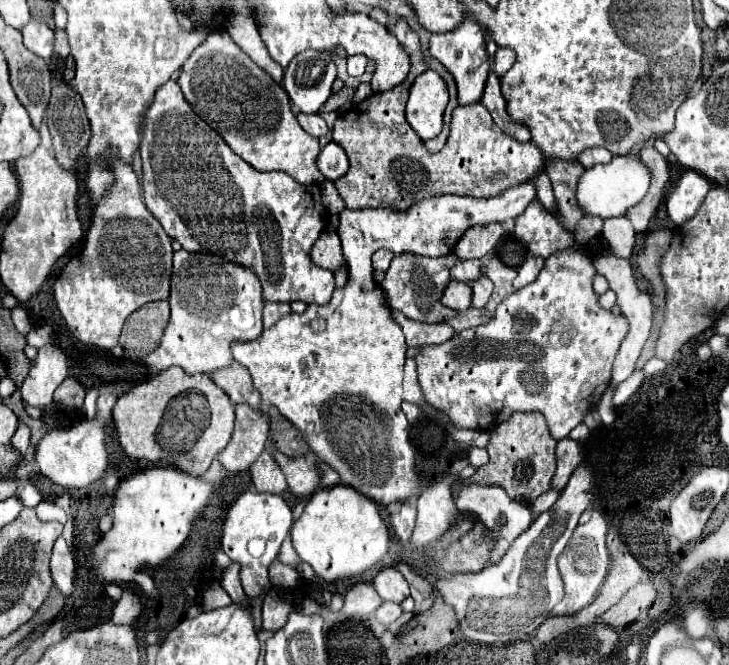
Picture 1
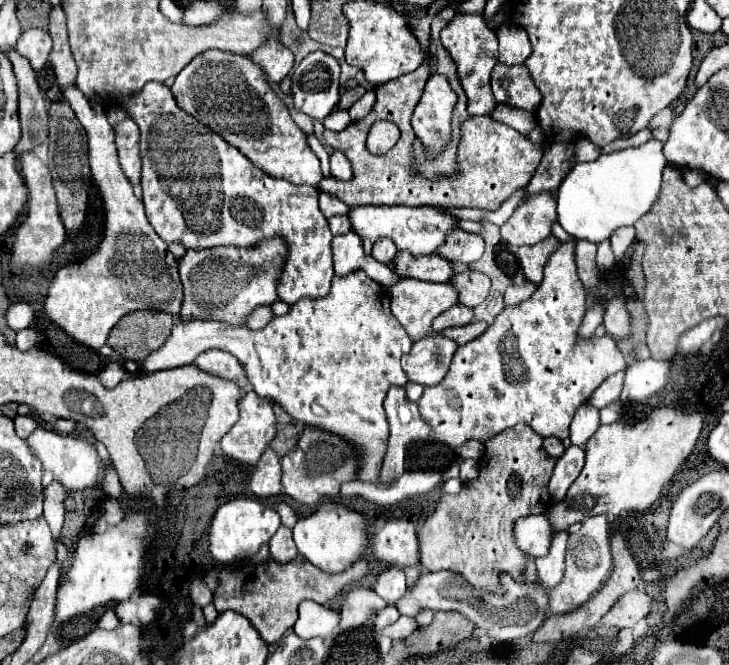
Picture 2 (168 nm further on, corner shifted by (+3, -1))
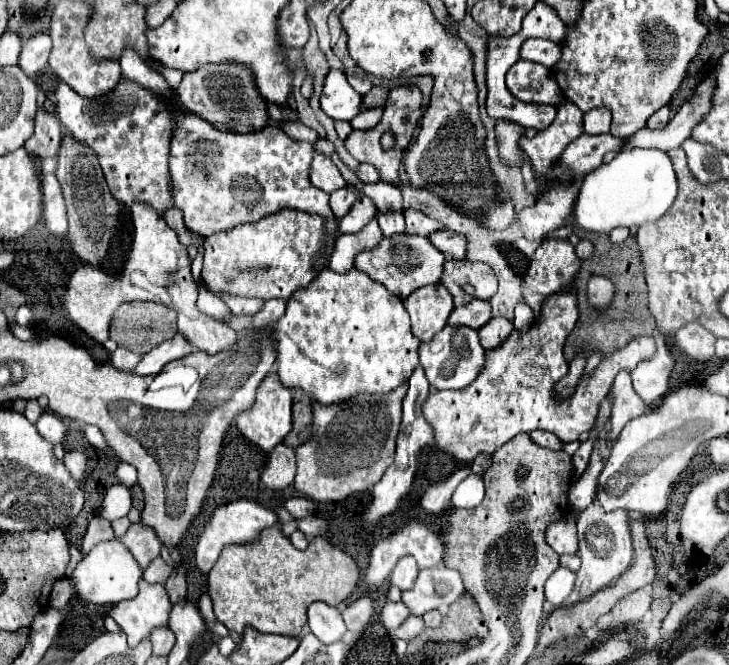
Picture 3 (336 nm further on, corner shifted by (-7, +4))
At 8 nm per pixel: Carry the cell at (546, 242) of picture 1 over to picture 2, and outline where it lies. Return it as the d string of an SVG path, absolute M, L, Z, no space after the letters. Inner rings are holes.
M548 236L544 242L538 242L534 246L520 246L516 257L521 268L524 268L524 274L528 280L532 280L534 284L540 284L542 268L558 244L560 244L558 238Z

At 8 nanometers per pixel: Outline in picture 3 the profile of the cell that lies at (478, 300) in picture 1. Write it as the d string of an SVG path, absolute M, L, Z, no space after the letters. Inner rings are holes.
M468 259L446 261L440 283L450 291L456 307L474 299L490 299L498 287L496 275L486 263Z

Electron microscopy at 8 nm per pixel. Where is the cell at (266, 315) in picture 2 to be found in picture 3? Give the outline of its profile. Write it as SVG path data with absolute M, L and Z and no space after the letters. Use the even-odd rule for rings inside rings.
M216 293L224 303L226 303L226 307L232 311L232 313L236 313L236 315L252 315L252 313L256 313L262 305L264 305L264 301L262 299L246 299L246 297L234 297L234 295L230 295L230 293Z

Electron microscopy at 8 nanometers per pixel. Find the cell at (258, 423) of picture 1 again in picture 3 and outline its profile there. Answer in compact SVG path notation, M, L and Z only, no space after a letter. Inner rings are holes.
M272 371L264 377L264 381L260 383L258 387L258 393L256 393L256 401L250 409L242 411L238 417L236 417L236 423L238 423L238 429L240 433L256 443L258 447L262 447L264 451L272 451L278 443L282 443L282 439L288 435L288 431L292 429L292 389L284 387L278 379L278 373Z

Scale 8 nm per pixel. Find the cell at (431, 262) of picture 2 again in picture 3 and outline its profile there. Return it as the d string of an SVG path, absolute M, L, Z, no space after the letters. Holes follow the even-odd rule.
M394 233L392 237L382 237L382 241L372 251L362 251L354 259L354 267L364 271L372 281L384 285L400 299L406 299L414 289L438 283L442 275L444 255L430 243L428 237Z

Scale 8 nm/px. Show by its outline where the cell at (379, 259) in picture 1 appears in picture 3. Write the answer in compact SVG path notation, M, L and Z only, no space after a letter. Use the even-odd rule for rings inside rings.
M386 211L386 213L378 213L378 223L380 229L386 237L394 235L394 233L404 233L406 225L404 225L404 215L402 211Z

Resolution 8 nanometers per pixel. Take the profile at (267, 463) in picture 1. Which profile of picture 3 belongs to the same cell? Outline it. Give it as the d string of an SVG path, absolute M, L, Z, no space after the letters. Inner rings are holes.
M276 445L270 453L270 461L266 469L262 471L262 483L268 489L280 491L286 489L288 485L294 483L296 475L296 459L294 459L294 449L288 445Z

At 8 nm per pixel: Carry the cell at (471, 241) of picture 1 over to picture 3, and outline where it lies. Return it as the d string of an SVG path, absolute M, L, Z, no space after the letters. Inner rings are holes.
M442 229L442 231L434 231L428 239L434 243L434 247L438 251L444 253L446 259L450 259L450 257L452 259L466 257L464 255L466 253L466 239L462 235L458 235L458 233L452 233L448 229Z

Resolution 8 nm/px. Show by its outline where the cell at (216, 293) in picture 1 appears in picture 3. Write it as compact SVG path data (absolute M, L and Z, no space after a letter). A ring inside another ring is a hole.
M280 209L256 223L236 225L230 231L204 239L202 277L210 291L226 291L240 297L290 299L300 287L318 277L314 261L324 251L324 219L296 209Z

